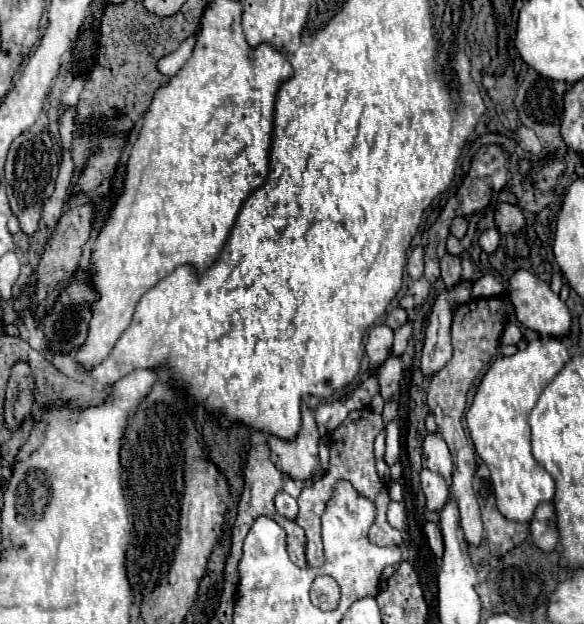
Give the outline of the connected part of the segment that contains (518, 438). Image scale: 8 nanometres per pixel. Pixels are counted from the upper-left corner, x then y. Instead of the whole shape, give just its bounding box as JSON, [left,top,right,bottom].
[466,337,568,523]

